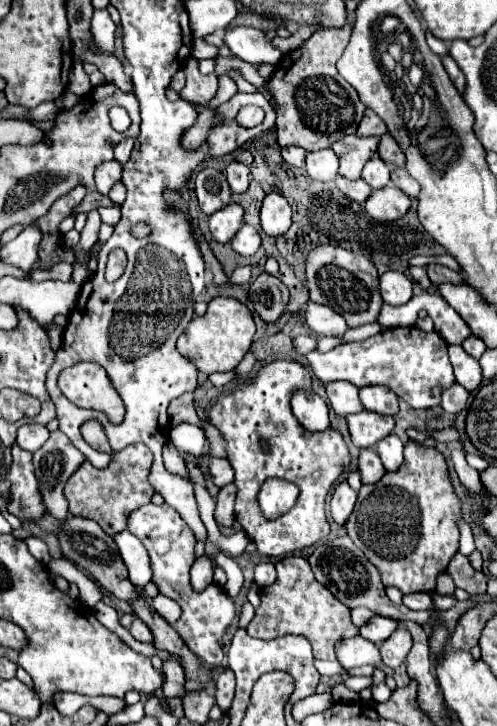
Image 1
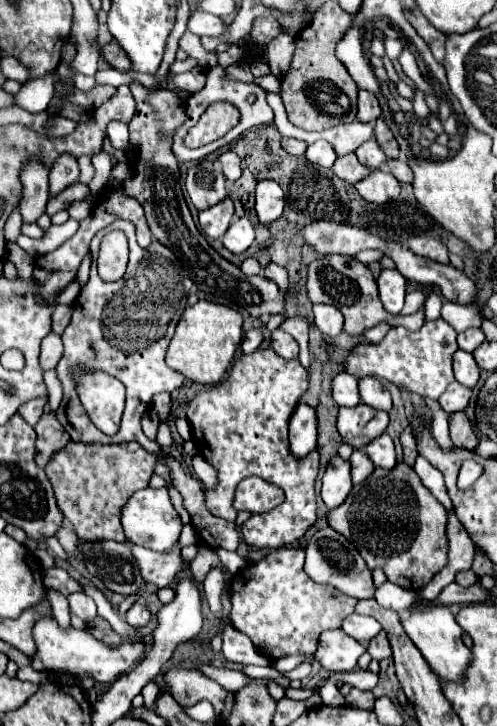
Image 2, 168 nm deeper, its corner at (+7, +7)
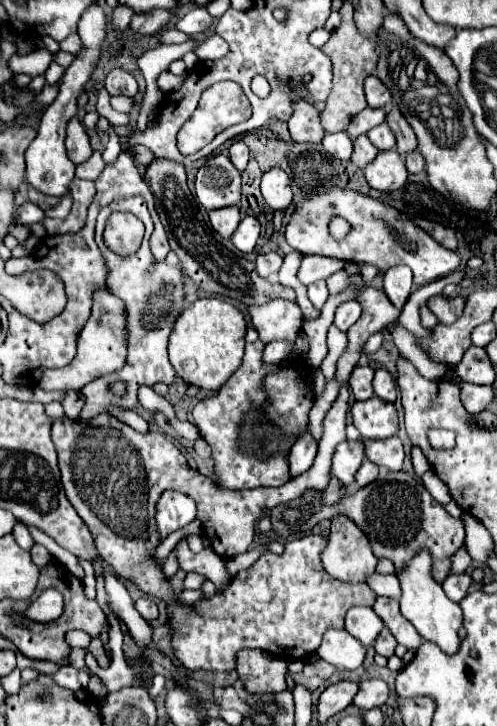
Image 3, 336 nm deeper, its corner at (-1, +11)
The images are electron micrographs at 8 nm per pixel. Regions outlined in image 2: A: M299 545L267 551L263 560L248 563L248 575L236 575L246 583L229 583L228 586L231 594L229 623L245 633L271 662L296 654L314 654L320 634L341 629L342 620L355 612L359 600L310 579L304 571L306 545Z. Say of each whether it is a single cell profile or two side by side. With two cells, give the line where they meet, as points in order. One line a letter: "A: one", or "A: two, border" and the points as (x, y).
A: one

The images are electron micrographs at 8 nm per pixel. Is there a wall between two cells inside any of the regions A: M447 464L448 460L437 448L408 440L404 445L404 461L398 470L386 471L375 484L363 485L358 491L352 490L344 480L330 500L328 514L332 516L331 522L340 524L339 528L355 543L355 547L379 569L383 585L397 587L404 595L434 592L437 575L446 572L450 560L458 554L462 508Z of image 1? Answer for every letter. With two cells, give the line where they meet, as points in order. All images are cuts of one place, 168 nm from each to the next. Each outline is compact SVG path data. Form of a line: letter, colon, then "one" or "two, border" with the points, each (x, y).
A: two, border (358, 491), (351, 516), (345, 522), (343, 528)

